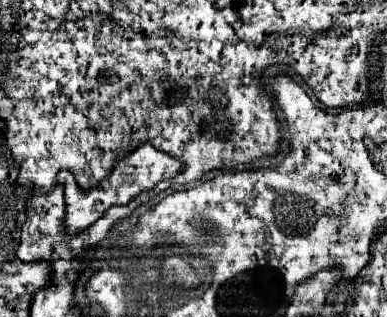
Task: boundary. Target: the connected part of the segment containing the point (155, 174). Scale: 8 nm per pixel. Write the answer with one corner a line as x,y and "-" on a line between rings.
140,144
130,156
120,160
114,168
114,172
102,180
102,184
90,192
82,192
76,186
76,180
71,172
61,170
58,173
58,182
64,184
64,196
66,204
66,230
70,234
76,234
84,228
88,228
92,222
96,222
112,204
126,204
130,202
138,192
152,188
160,180
172,178
180,170
180,162
160,150
156,150
152,144

